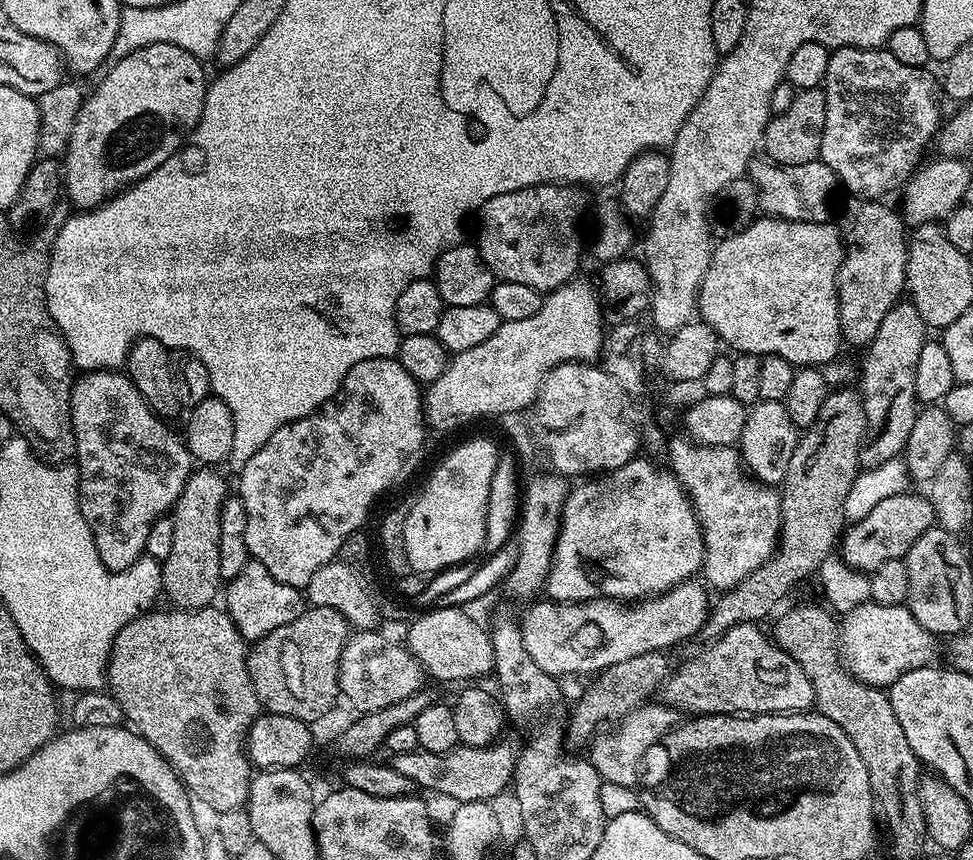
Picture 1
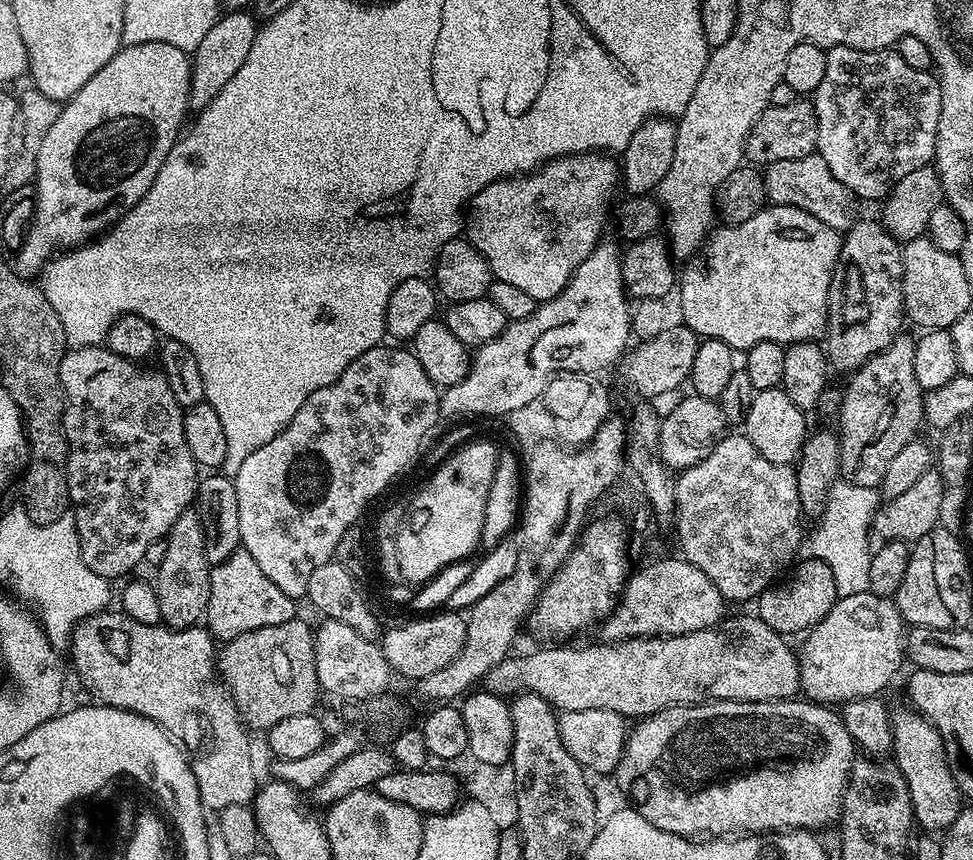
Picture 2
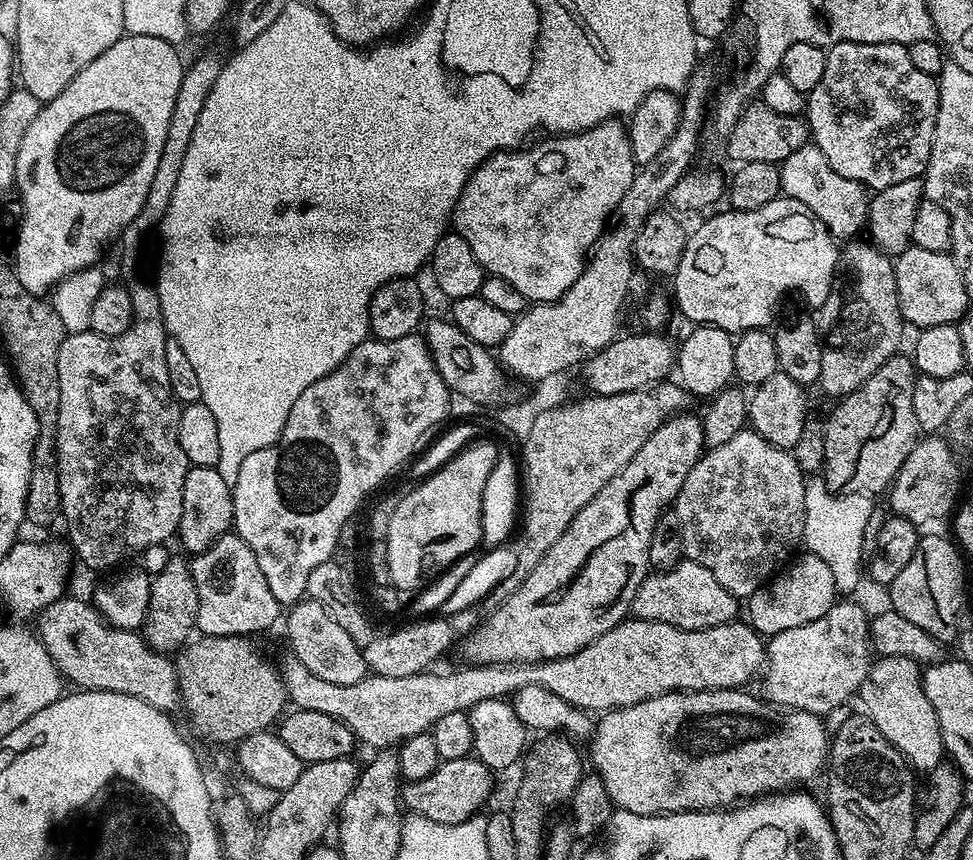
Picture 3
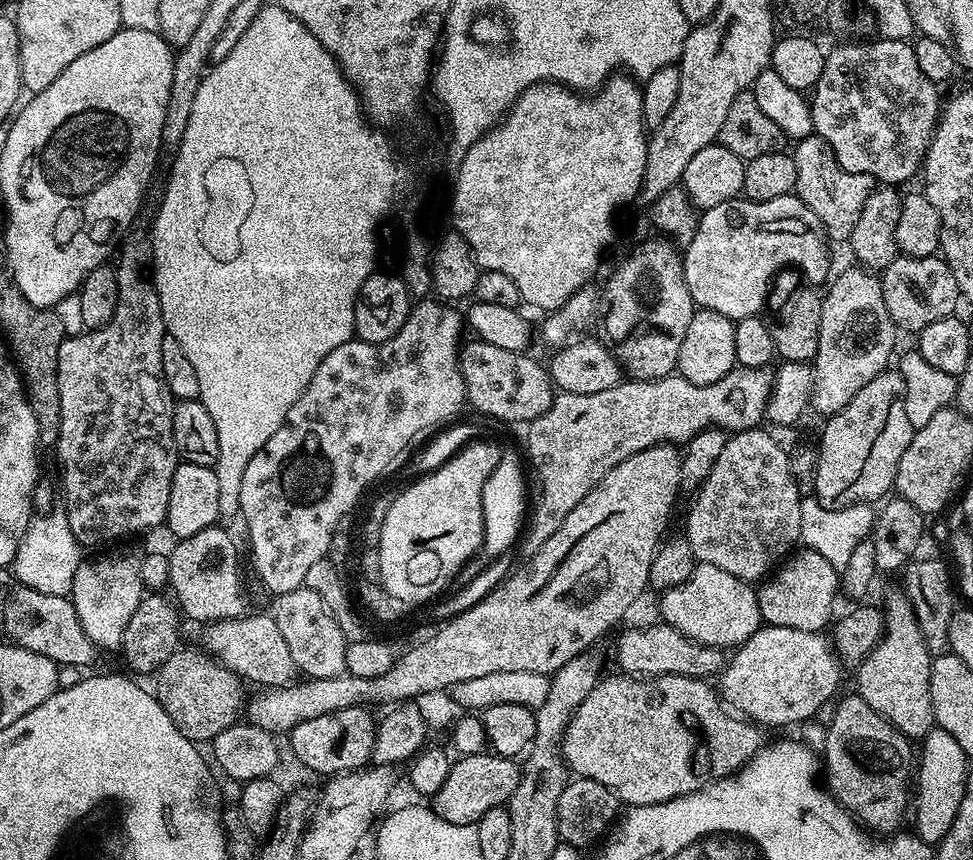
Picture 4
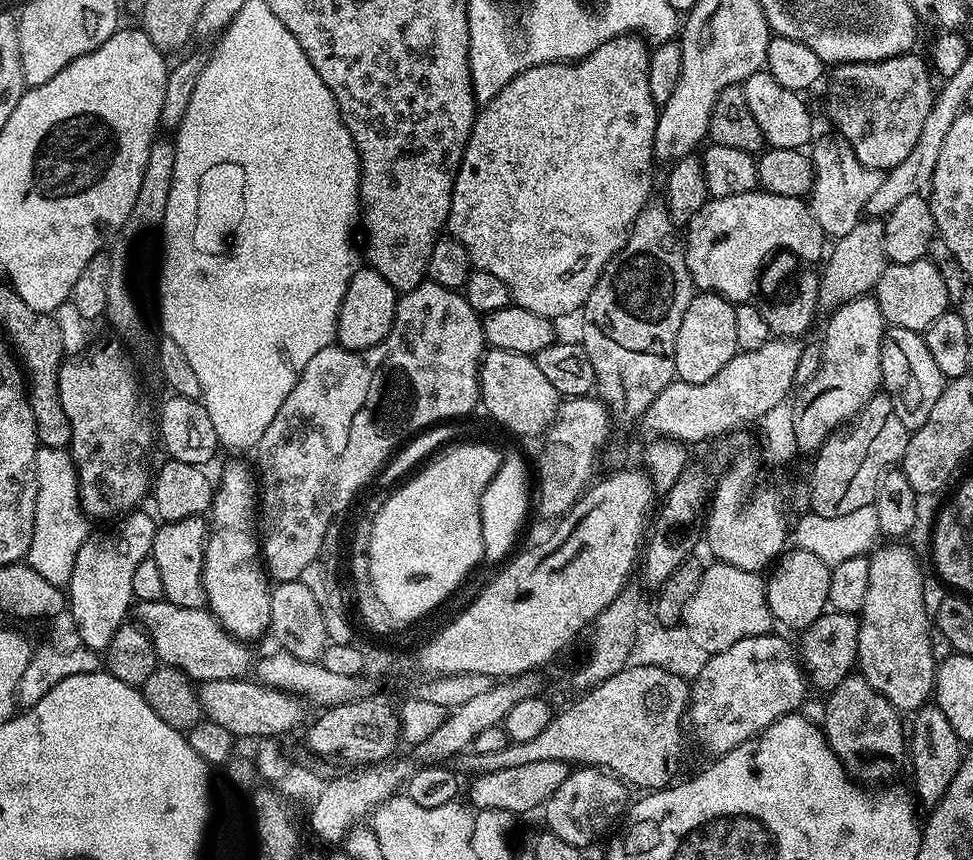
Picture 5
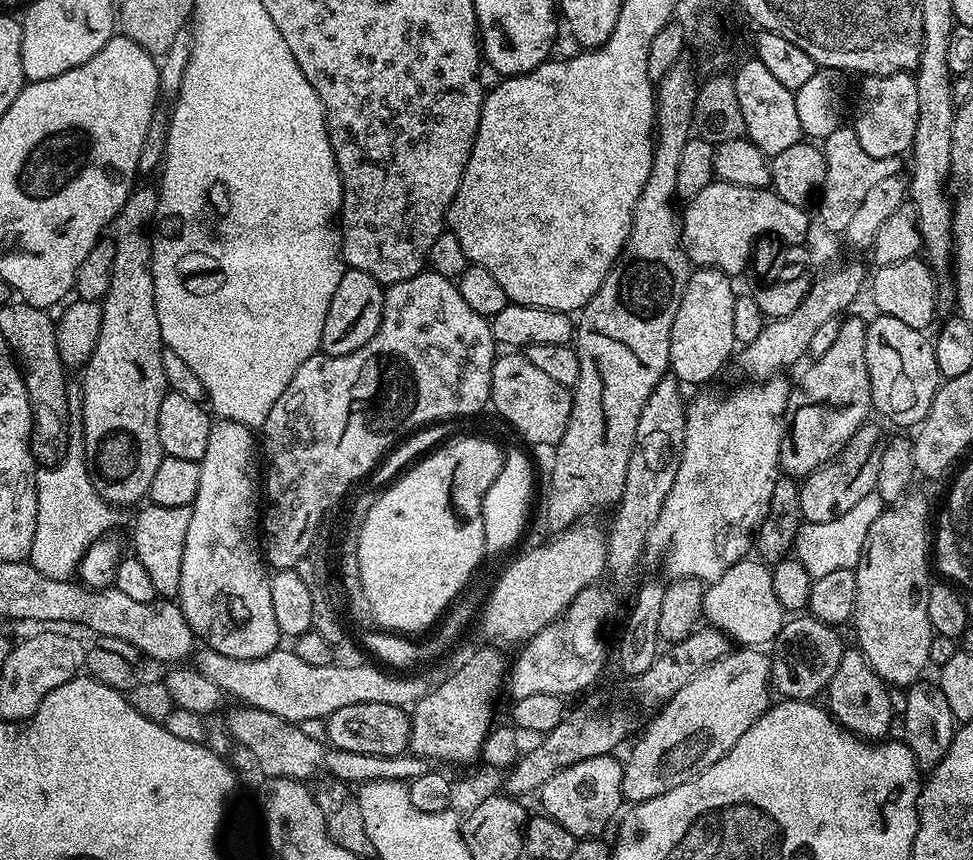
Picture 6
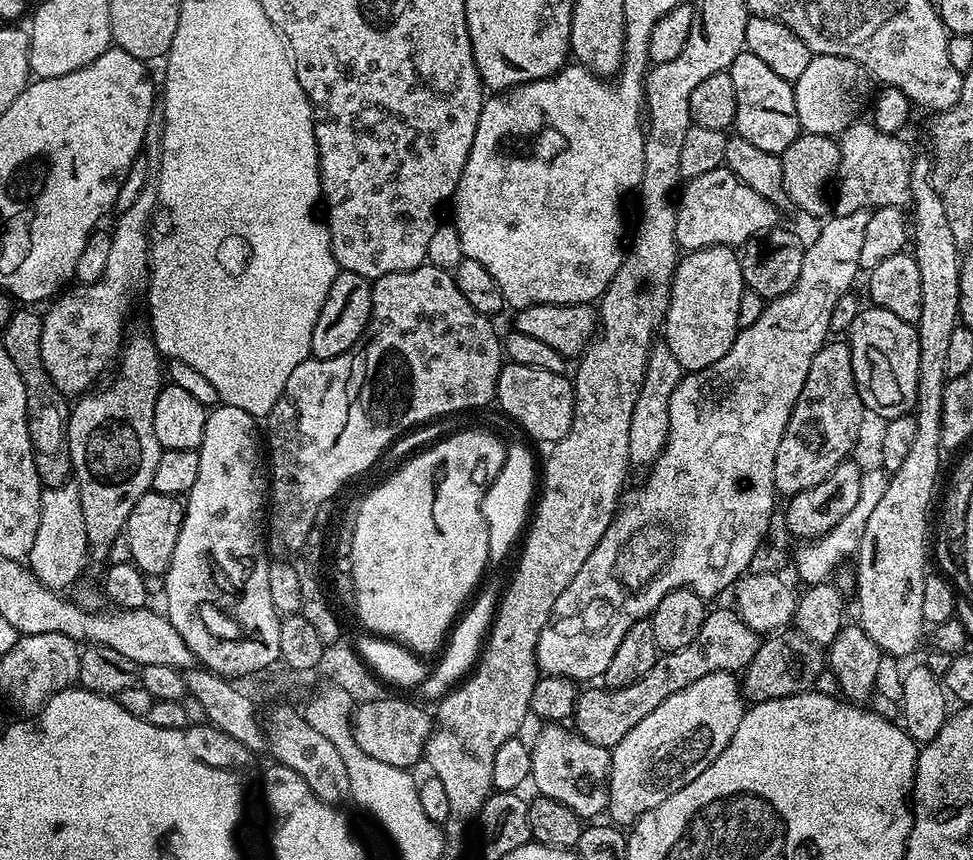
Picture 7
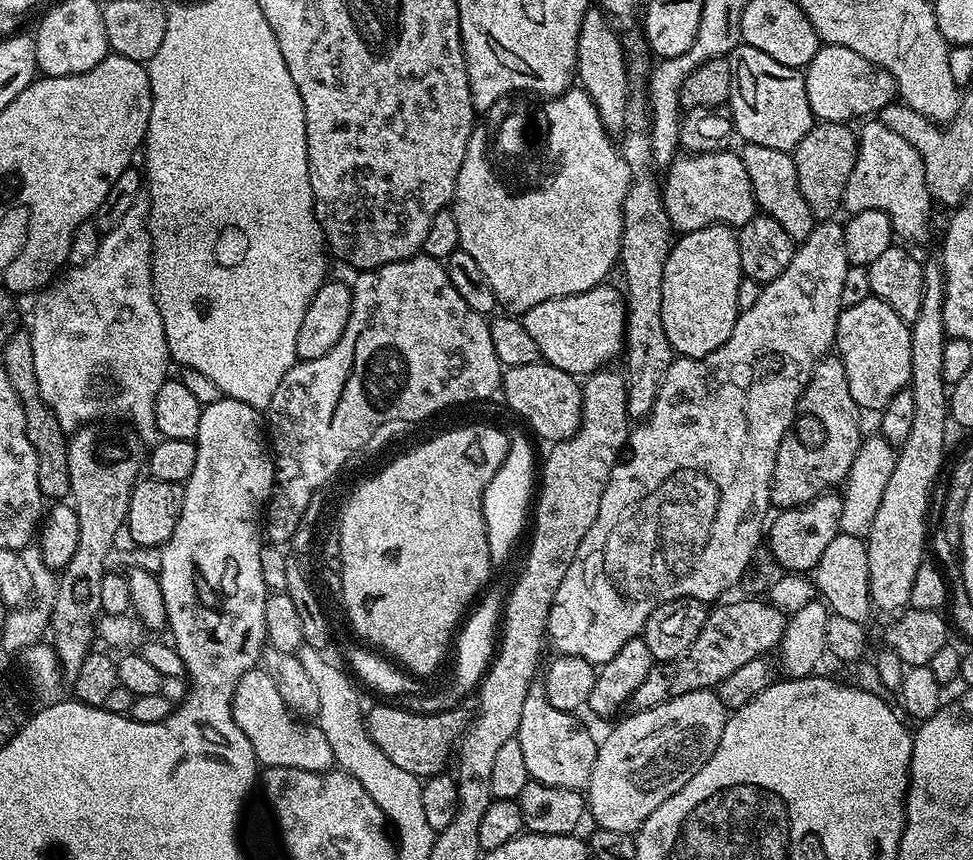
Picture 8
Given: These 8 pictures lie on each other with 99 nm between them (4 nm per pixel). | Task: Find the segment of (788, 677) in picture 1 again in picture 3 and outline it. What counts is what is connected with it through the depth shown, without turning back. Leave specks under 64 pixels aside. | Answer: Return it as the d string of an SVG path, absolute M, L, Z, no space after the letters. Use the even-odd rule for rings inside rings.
M625 618L618 626L606 630L602 638L590 642L582 650L570 654L566 658L544 660L541 664L474 664L463 666L449 676L439 676L436 670L425 670L418 674L410 674L406 678L386 678L369 674L358 682L350 682L350 686L338 686L338 682L326 682L326 678L318 678L318 674L310 674L298 657L288 654L278 671L288 688L291 703L299 710L318 710L318 714L330 714L330 718L338 718L356 736L361 745L372 750L388 750L408 740L414 734L429 731L445 714L467 712L469 708L478 706L478 702L487 700L503 700L511 697L522 686L542 686L550 690L550 694L558 694L575 708L583 708L592 714L603 714L614 708L634 706L638 702L646 702L646 698L661 696L667 692L701 692L702 690L718 690L719 688L743 689L752 679L761 675L766 664L766 640L756 632L748 622L737 618L729 624L710 626L702 630L686 630L678 626L670 626L666 622L653 620L637 620Z

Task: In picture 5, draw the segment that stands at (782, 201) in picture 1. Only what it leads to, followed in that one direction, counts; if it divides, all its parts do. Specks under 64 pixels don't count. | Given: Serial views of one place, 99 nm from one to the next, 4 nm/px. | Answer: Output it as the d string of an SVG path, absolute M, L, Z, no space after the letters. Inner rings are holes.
M831 135L822 137L820 141L817 139L811 145L812 182L806 203L818 226L822 226L825 237L839 238L842 234L850 234L850 230L854 230L854 226L865 215L868 199L878 190L884 173L877 168L862 166L844 137Z

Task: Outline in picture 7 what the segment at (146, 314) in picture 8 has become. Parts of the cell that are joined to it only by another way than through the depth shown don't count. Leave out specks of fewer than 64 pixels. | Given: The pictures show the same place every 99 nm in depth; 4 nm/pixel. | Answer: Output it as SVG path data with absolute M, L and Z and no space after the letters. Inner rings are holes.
M142 186L142 193L144 196L138 194L134 206L115 217L116 228L111 229L110 255L102 276L93 284L76 284L61 291L47 305L48 313L43 313L42 362L46 374L50 374L54 386L65 397L76 398L89 391L97 383L95 380L117 363L122 351L126 340L124 323L128 320L132 295L140 279L142 284L150 272L149 228L157 207L152 205L152 188Z

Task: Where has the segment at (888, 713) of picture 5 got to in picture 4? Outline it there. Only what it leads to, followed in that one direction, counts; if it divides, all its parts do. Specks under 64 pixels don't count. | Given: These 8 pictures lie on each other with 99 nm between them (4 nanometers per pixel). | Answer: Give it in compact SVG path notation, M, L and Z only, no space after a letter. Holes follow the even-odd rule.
M859 694L851 695L841 695L835 701L836 709L832 712L828 733L824 736L822 768L828 771L827 787L836 801L851 812L867 831L892 834L901 827L900 819L904 811L910 808L913 745L889 720L882 718L882 714L870 710Z

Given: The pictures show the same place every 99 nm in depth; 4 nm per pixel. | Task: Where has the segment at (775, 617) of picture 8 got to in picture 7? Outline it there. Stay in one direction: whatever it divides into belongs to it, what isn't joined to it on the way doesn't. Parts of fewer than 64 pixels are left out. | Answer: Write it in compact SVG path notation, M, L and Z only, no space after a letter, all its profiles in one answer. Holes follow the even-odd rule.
M731 607L720 608L717 612L709 611L698 634L694 634L694 642L690 642L690 646L657 655L654 666L650 666L650 670L646 670L646 674L630 686L597 686L589 692L581 691L576 697L574 731L586 742L610 750L615 744L622 742L622 738L626 738L626 734L630 734L630 730L634 730L634 726L638 726L638 722L642 722L642 718L650 714L650 710L662 706L662 702L670 698L670 694L686 690L690 682L698 682L698 678L706 678L706 674L715 672L743 673L754 654L758 654L761 643L761 633L746 626L746 622L742 622Z

